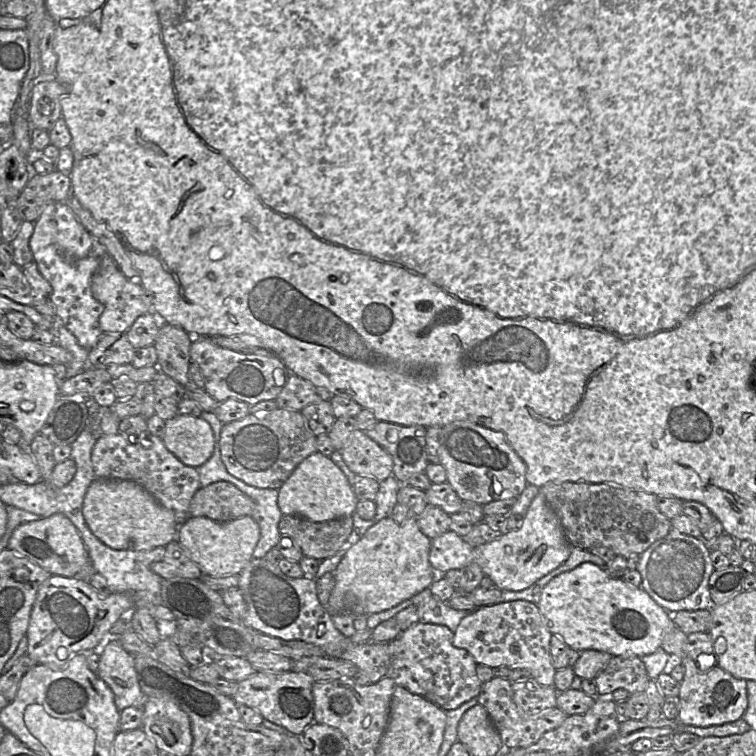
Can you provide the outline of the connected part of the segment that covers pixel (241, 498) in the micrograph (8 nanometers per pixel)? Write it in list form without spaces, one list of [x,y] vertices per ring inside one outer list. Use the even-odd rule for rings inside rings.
[[[218,481],[201,487],[194,494],[190,517],[207,517],[216,522],[229,522],[244,516],[251,516],[255,502],[235,485]]]

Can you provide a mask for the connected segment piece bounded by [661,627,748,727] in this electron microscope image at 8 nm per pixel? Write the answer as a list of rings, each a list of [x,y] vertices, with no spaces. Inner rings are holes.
[[[672,627],[662,639],[661,648],[669,654],[671,660],[679,660],[684,667],[684,677],[680,682],[679,700],[680,711],[678,722],[680,724],[708,727],[734,722],[741,719],[747,709],[747,681],[738,679],[719,666],[707,671],[701,671],[695,661],[684,656],[684,645],[687,635],[678,627]]]

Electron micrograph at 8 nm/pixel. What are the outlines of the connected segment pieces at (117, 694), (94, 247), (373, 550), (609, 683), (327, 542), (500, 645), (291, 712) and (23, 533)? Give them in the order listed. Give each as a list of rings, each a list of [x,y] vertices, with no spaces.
[[[118,639],[110,641],[100,656],[97,675],[112,690],[117,709],[143,708],[147,697],[140,689],[134,655],[128,653]]]
[[[53,202],[44,208],[34,223],[29,245],[39,272],[52,287],[56,320],[90,351],[103,334],[99,317],[104,306],[92,294],[91,279],[99,268],[101,255],[106,253],[105,249],[80,223],[66,202]]]
[[[390,516],[381,519],[350,547],[333,572],[335,585],[326,605],[327,612],[331,616],[340,612],[371,615],[390,609],[429,588],[434,581],[434,571],[439,571],[434,570],[429,562],[430,548],[431,539],[420,531],[416,517],[401,524]]]
[[[612,657],[608,664],[594,678],[599,695],[612,695],[617,689],[624,689],[630,694],[643,693],[649,683],[644,663],[640,657]]]
[[[283,515],[279,521],[280,535],[291,537],[301,548],[304,556],[324,560],[335,555],[347,540],[353,529],[351,516],[325,522],[313,522],[295,515]]]
[[[524,600],[500,602],[494,605],[482,606],[465,616],[453,633],[453,645],[465,649],[476,661],[491,668],[505,666],[509,669],[526,669],[531,678],[538,683],[553,686],[556,669],[550,654],[550,639],[552,633],[547,629],[536,604]]]
[[[262,671],[256,672],[247,679],[244,679],[237,684],[237,691],[232,696],[236,705],[245,705],[256,710],[263,719],[274,724],[282,726],[292,734],[300,736],[304,730],[313,722],[314,701],[312,695],[312,686],[314,680],[300,672],[272,672]]]
[[[61,513],[19,525],[12,532],[7,549],[28,558],[52,575],[67,578],[73,578],[90,559],[79,531],[69,518]]]

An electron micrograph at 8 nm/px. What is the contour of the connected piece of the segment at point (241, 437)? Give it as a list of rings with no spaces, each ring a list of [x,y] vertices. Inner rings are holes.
[[[277,408],[260,415],[250,413],[242,420],[225,423],[220,433],[220,452],[222,461],[232,476],[253,487],[279,490],[294,469],[309,455],[317,452],[317,437],[300,411]]]

